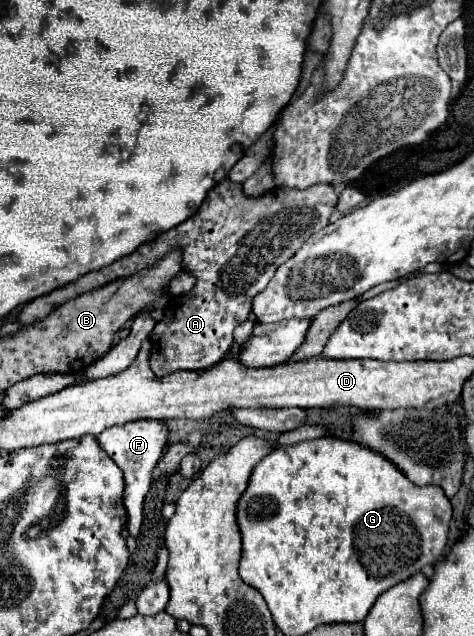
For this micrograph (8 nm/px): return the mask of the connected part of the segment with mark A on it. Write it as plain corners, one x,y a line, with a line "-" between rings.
224,178
208,192
198,212
186,222
170,228
168,232
162,232
156,236
156,240
142,244
136,248
136,252
116,260
114,264
96,272
88,272
82,278
32,300
20,312
18,322
20,326
34,324
68,298
76,298
82,292
148,268
148,264
154,264
172,248
182,246
182,266
186,272
194,274
198,282
188,294
174,296
166,304
164,318
150,334
150,368
158,378
178,370
208,370
228,354
234,342
232,332
240,322
248,318
252,298
268,286
282,262
300,250
300,246
314,232
328,224
328,216
334,212
336,202
338,196
330,184
314,184
306,190
274,188
260,198
248,200
240,184

